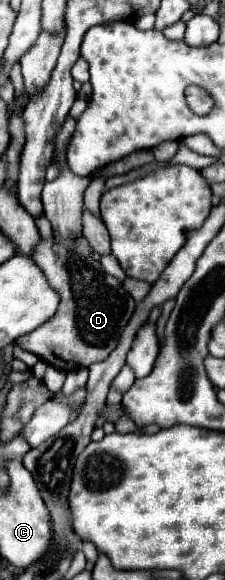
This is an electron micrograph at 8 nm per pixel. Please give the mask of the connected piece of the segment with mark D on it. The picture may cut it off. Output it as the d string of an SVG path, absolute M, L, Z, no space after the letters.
M42 239L40 249L36 249L34 261L44 271L52 289L60 295L60 305L54 317L50 317L34 331L18 337L16 343L24 351L34 353L38 359L50 363L60 371L82 369L90 367L96 361L104 361L114 351L122 329L134 313L134 299L124 291L122 283L108 273L98 273L90 281L90 265L100 263L90 257L86 239L68 243Z

